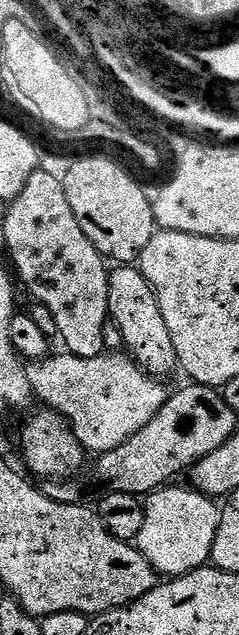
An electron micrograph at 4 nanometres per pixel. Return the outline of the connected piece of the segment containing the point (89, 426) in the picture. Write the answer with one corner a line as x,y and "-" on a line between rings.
106,351
99,356
95,357
79,357
70,353
62,353
63,355
57,355
55,353
50,354
47,357
40,359
39,361
32,361
26,366
27,379
28,383
31,385
34,398
40,403
43,403
42,406
45,406
48,410
58,413
62,418
65,419
65,422
68,424
71,431
76,436
76,439
84,447
86,452
92,453
95,455
100,455
106,453
109,450
114,450
115,447
121,446
123,443
129,441
132,435
135,435
136,431
141,431
143,427
147,425
159,413
163,407
163,403
166,402
169,391
168,388
165,389
164,382
161,382
158,378
150,377
144,369
141,369
137,366
136,361
126,354
117,352
117,351

